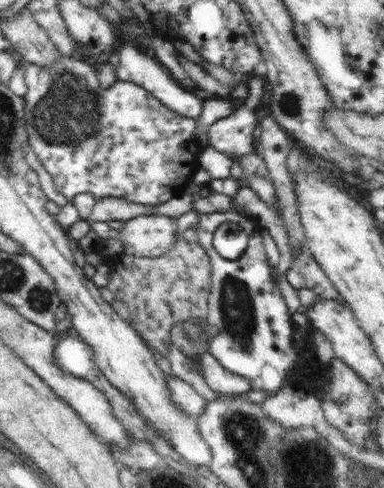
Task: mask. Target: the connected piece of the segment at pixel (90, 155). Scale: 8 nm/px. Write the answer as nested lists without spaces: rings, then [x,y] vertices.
[[[61,54],[51,66],[29,64],[24,79],[28,88],[24,98],[29,145],[68,203],[78,194],[91,193],[95,199],[116,197],[157,206],[182,195],[178,187],[188,183],[196,155],[204,150],[196,141],[197,119],[171,111],[136,82],[117,79],[102,88],[97,64],[79,56]]]

